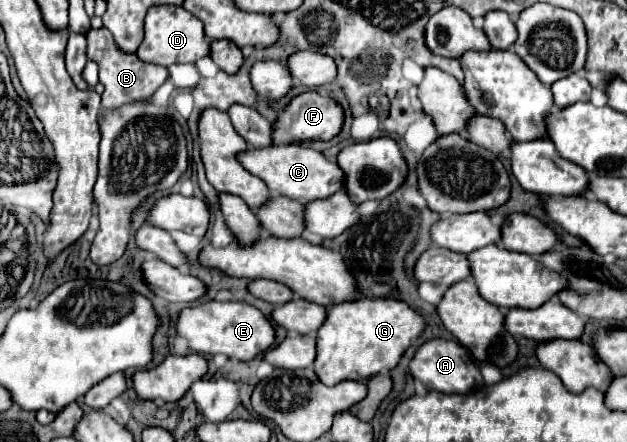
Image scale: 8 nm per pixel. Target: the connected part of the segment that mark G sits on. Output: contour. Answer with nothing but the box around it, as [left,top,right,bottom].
[313,298,425,386]

